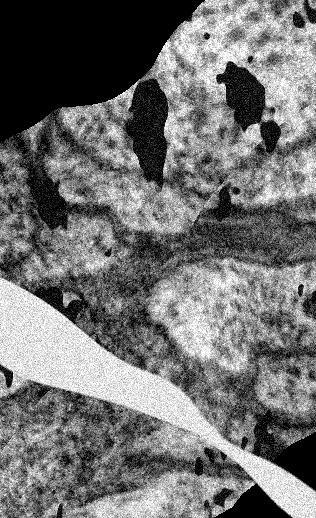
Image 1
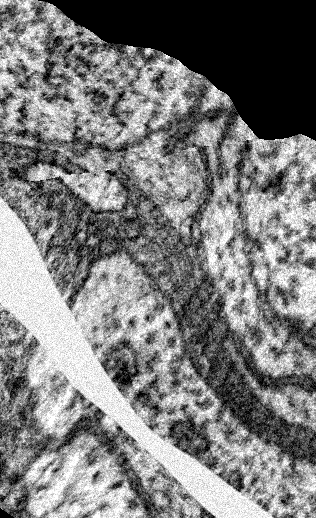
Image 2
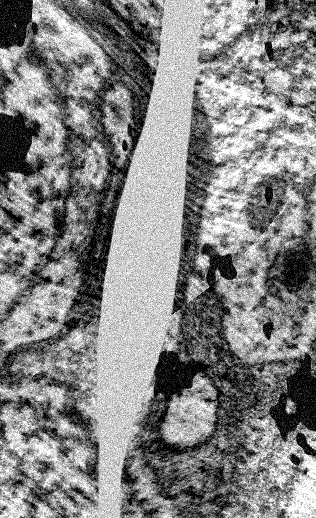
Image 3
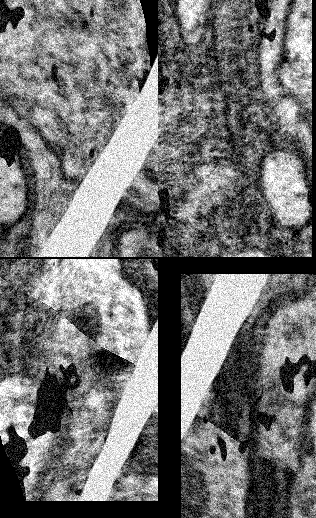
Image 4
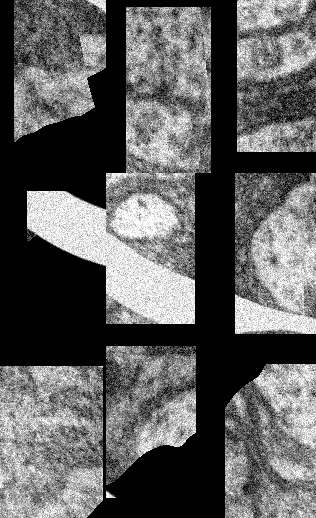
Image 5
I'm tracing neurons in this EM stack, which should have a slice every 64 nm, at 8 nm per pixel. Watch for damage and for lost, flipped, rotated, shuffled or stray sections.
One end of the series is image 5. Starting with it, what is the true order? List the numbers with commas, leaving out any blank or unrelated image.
5, 4, 3, 2, 1

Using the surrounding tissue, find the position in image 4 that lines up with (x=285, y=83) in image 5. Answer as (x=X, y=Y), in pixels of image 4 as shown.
(x=282, y=511)

